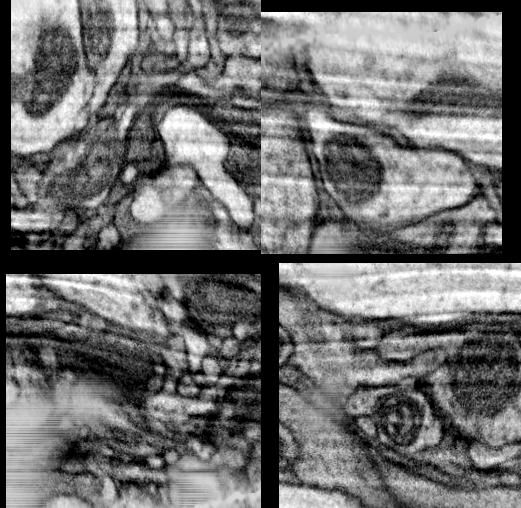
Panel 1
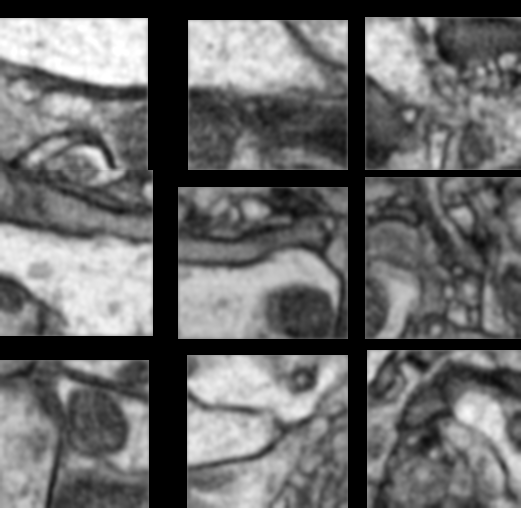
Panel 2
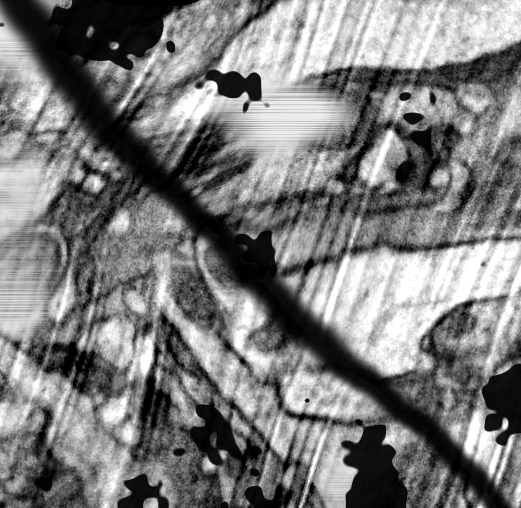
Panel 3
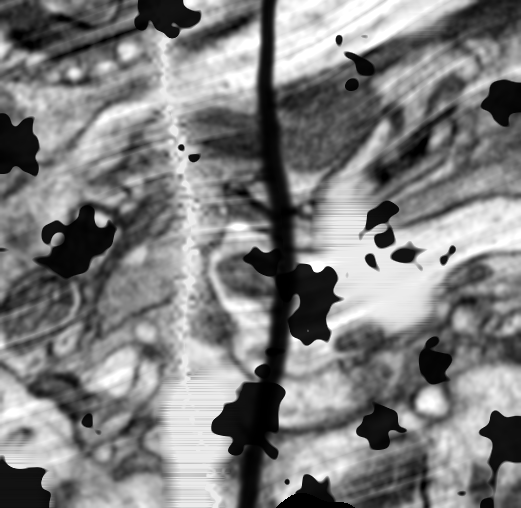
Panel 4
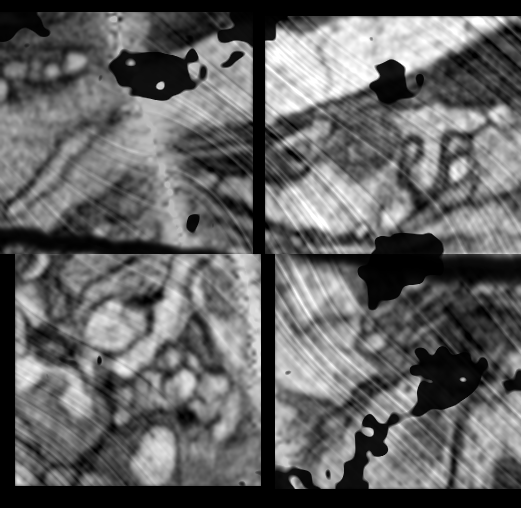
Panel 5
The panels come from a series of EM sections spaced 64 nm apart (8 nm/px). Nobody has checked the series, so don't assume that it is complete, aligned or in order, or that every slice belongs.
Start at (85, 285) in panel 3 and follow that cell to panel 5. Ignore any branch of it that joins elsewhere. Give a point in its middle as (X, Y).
(58, 310)

